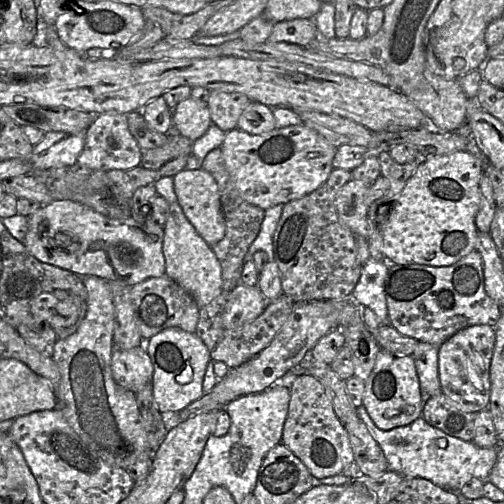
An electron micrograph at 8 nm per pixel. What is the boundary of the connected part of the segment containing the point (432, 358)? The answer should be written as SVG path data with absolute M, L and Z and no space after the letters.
M418 342L412 354L421 391L427 392L429 395L434 395L442 391L439 379L438 349L439 347L429 343Z

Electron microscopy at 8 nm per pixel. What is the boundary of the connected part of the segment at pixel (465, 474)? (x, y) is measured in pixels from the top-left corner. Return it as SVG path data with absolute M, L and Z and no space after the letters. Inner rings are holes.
M363 404L357 407L357 413L383 449L389 470L405 477L427 478L445 490L460 490L464 482L471 478L489 481L488 477L496 463L498 447L481 448L474 442L448 435L430 425L423 416L409 425L382 430L371 419ZM441 438L447 440L445 448L437 445Z

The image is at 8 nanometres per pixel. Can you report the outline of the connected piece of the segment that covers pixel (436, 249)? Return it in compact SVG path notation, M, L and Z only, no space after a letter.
M457 151L421 162L398 195L391 217L383 232L382 251L391 264L451 266L476 249L478 230L475 225L480 206L482 163L471 153Z

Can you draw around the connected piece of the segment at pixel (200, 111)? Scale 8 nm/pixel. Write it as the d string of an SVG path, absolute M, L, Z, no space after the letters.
M191 96L172 110L172 126L192 141L204 135L211 124L208 104Z

